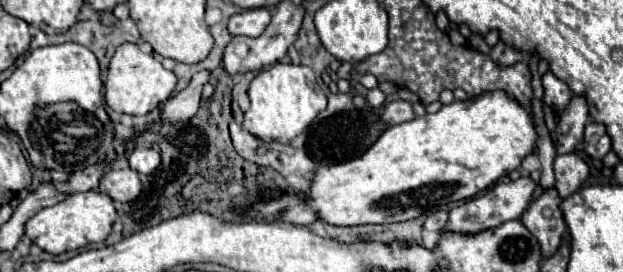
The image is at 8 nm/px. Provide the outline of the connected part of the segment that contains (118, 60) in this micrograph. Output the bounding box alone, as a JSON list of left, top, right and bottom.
[105,44,175,116]

